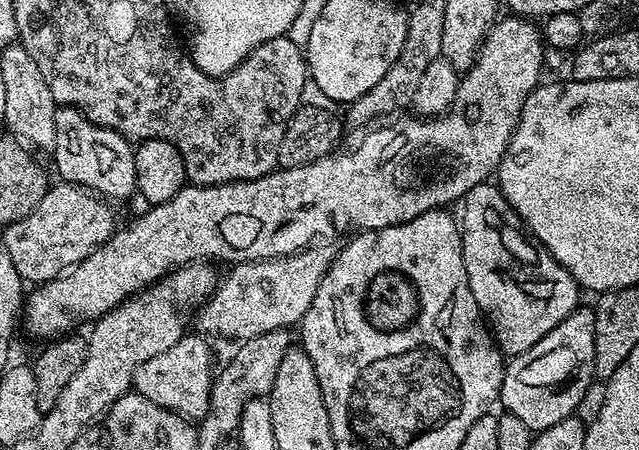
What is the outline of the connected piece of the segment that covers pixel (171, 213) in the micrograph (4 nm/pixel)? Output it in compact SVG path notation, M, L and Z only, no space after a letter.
M524 18L508 19L512 20L501 19L499 22L493 24L492 29L490 29L490 31L488 32L488 37L486 37L484 40L484 45L480 48L480 54L476 57L475 64L473 64L467 72L463 73L460 85L458 86L458 90L456 91L456 97L454 98L454 102L452 103L451 108L449 108L443 116L433 116L431 118L411 118L412 120L398 120L402 118L393 119L393 124L384 124L381 126L381 128L373 127L371 130L365 131L363 133L363 135L365 136L362 137L361 140L358 141L357 144L349 150L349 152L340 152L341 150L336 150L327 156L323 156L321 160L315 160L314 162L310 162L306 166L298 166L297 168L280 168L279 170L275 172L270 172L268 173L268 175L263 176L262 178L258 178L257 180L240 180L237 184L185 186L180 193L178 193L174 198L170 198L169 200L167 200L165 204L158 204L149 207L147 209L149 212L146 213L145 216L140 216L137 218L137 220L130 221L129 224L125 226L125 228L124 225L117 227L116 231L112 233L111 238L106 241L106 243L100 244L97 248L94 249L93 252L90 253L90 255L86 257L86 259L78 262L76 265L74 265L74 267L68 269L67 272L61 272L60 275L54 277L52 280L46 280L42 284L35 285L35 287L33 287L31 291L27 293L26 299L22 304L23 331L25 328L25 330L28 331L30 335L37 336L37 338L40 339L40 342L47 341L49 338L59 338L73 331L72 323L74 323L75 320L84 319L88 320L87 322L95 322L99 320L101 316L104 316L106 313L111 312L112 309L118 307L119 304L124 303L125 300L143 292L145 288L155 284L156 281L160 280L164 276L167 276L169 272L185 264L194 264L197 262L217 262L216 260L232 260L228 262L247 262L249 260L277 260L280 256L293 256L294 253L302 251L303 248L309 247L317 243L317 241L319 241L321 238L328 238L324 236L332 236L335 234L335 232L344 232L347 230L347 228L356 228L352 230L371 230L373 228L385 228L386 226L394 226L395 224L401 224L402 222L406 222L407 220L413 220L414 218L418 218L422 214L426 214L427 212L429 212L430 210L434 210L435 208L443 209L445 206L452 206L448 204L454 203L455 200L456 203L463 201L464 195L468 193L470 189L472 189L474 186L478 186L479 184L485 183L485 181L487 181L489 177L491 177L488 175L490 175L491 172L493 175L493 173L495 173L497 169L499 169L500 163L502 162L502 158L504 157L504 155L506 154L506 150L508 149L508 144L512 141L512 135L514 134L514 130L516 129L516 127L518 126L518 122L520 121L520 115L522 114L522 110L524 109L524 103L526 102L526 98L531 94L531 92L534 91L535 88L537 88L537 86L541 83L542 80L542 77L540 77L540 71L542 71L544 68L544 52L546 53L546 45L542 39L541 33L538 31L537 25L535 28L535 26L532 25L535 23L529 22L527 19Z

